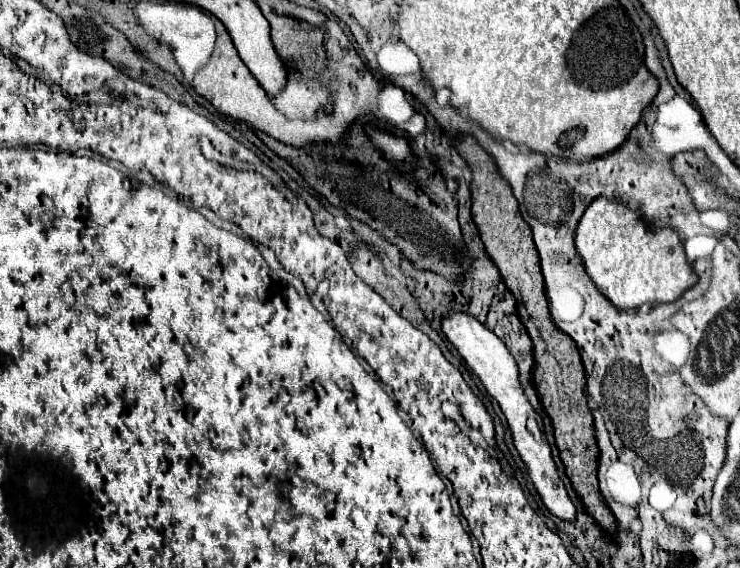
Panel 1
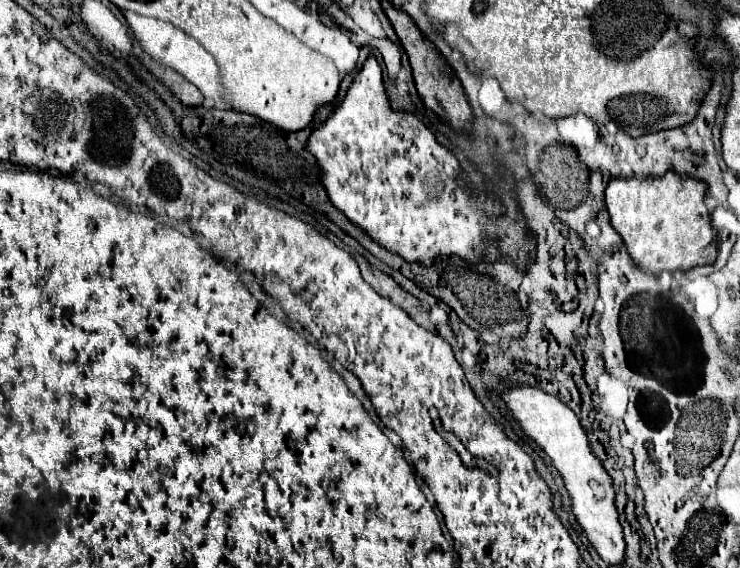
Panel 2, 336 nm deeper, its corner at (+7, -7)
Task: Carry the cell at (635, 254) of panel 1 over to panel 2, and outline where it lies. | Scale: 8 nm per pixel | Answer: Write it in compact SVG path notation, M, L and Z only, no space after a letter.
M670 171L660 179L612 179L604 191L604 201L610 215L610 225L622 237L634 265L638 265L644 273L660 275L662 271L688 271L692 267L712 265L716 261L716 231L710 227L710 213L704 205L704 195L706 185L702 181L680 177Z

